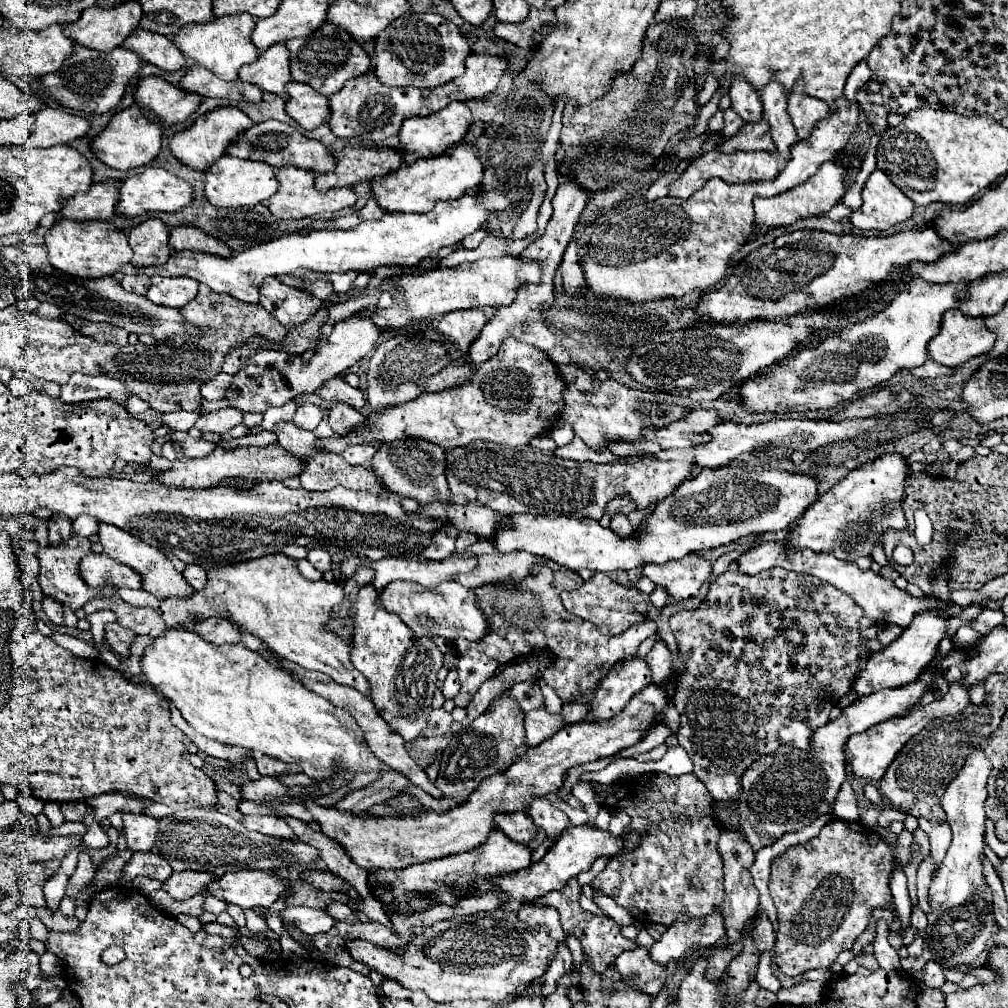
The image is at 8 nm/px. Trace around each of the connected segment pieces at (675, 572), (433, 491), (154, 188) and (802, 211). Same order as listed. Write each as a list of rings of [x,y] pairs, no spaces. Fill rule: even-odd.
[[[686,555],[682,561],[670,561],[666,565],[644,565],[642,573],[668,589],[668,593],[676,599],[696,597],[702,583],[710,577],[712,561],[702,555]]]
[[[400,439],[382,443],[376,451],[376,457],[372,457],[370,461],[370,469],[374,469],[378,477],[386,481],[386,487],[400,497],[418,499],[422,505],[428,505],[430,501],[450,499],[450,489],[446,481],[446,451],[430,441]]]
[[[146,167],[142,173],[128,177],[122,185],[120,185],[120,203],[116,205],[116,211],[126,215],[126,217],[136,217],[148,211],[178,211],[184,209],[186,205],[190,205],[194,199],[192,193],[192,185],[180,177],[176,177],[174,173],[162,169],[162,167]]]
[[[836,159],[836,161],[828,161],[826,165],[822,165],[822,169],[818,169],[816,175],[812,175],[806,183],[792,187],[776,197],[770,199],[762,199],[756,197],[754,199],[754,207],[756,207],[756,223],[758,223],[758,233],[766,233],[772,227],[786,227],[796,223],[802,217],[812,217],[812,215],[822,215],[826,211],[832,209],[832,205],[836,205],[844,193],[846,193],[846,175],[844,175],[844,165],[848,165],[848,159]]]

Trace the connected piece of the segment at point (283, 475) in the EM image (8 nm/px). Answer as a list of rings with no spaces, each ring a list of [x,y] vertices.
[[[266,445],[266,447],[240,447],[234,451],[226,451],[218,447],[210,457],[204,459],[176,459],[168,471],[160,475],[164,485],[174,487],[190,487],[190,489],[204,489],[214,487],[220,481],[234,481],[242,477],[258,479],[258,481],[284,481],[292,475],[302,473],[302,459],[294,457],[280,445]]]

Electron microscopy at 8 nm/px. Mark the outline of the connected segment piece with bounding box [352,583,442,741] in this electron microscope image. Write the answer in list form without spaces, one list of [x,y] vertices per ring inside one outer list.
[[[368,583],[360,589],[358,601],[352,609],[354,617],[354,649],[352,649],[352,665],[368,679],[372,689],[372,701],[376,705],[376,711],[396,733],[404,737],[404,741],[412,741],[420,735],[420,731],[426,727],[426,717],[432,711],[432,695],[436,689],[436,675],[442,669],[442,653],[434,645],[430,637],[416,637],[414,631],[396,615],[386,611],[380,605],[380,591]]]

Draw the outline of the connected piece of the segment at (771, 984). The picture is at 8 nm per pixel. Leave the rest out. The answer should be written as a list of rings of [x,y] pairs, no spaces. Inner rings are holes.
[[[764,951],[762,957],[760,957],[760,965],[758,965],[758,975],[756,975],[756,983],[762,987],[762,989],[768,989],[768,991],[778,991],[780,989],[780,981],[772,975],[772,969],[770,969],[770,953]]]

